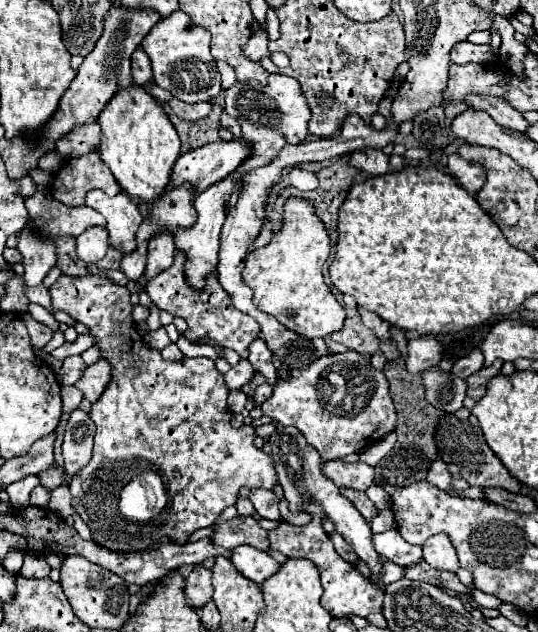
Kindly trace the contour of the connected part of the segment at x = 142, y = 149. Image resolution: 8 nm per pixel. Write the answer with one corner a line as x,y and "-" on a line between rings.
133,83
111,97
97,121
101,125
99,155
103,163
113,171
123,191
135,199
151,203
169,185
171,167
181,155
179,135
161,103
149,95
143,85

